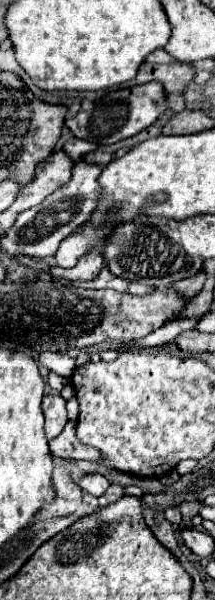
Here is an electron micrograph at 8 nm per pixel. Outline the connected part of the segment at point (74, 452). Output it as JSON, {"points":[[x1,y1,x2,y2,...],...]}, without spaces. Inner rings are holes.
{"points":[[69,421,65,425,65,429,49,441,49,451,55,457,63,457,63,459,87,459,87,461,99,461,101,453,93,447,83,445,77,437,75,437,75,423]]}

